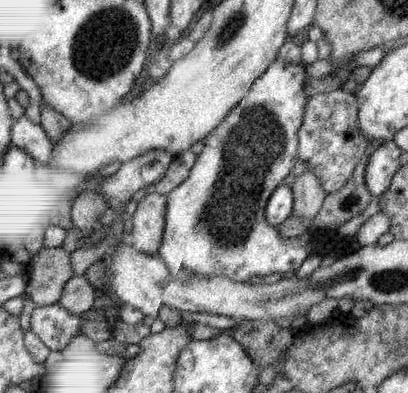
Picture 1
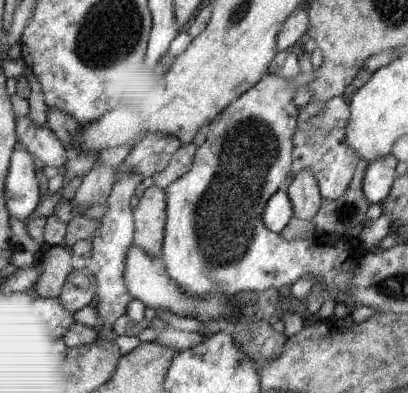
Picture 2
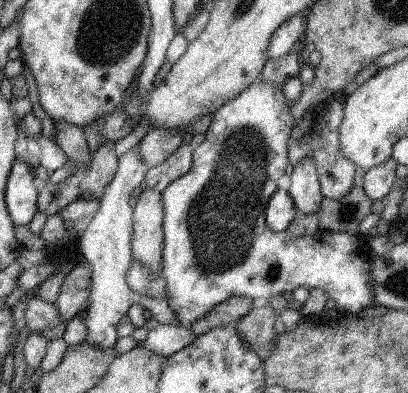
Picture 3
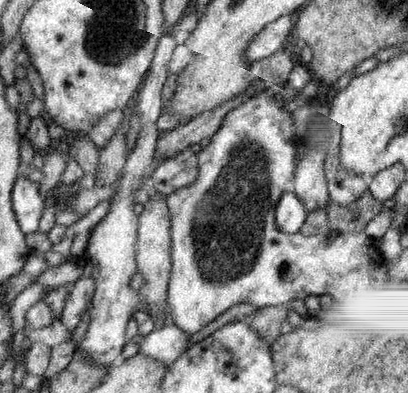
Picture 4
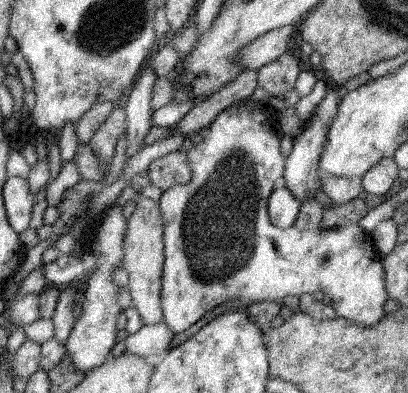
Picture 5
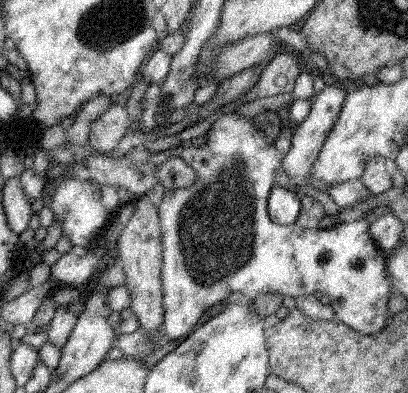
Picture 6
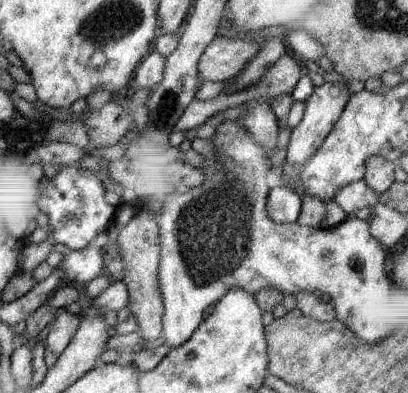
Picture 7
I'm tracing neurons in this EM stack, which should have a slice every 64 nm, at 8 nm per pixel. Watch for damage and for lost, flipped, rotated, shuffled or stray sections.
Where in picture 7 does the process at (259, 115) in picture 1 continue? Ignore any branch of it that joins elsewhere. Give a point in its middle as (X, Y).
(218, 237)

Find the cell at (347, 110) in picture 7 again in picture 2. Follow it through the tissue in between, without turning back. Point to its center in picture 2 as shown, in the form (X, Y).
(396, 97)

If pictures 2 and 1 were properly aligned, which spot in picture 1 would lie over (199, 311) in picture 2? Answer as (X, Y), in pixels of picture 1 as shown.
(203, 303)

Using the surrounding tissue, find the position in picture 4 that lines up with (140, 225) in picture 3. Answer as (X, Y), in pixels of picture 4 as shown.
(148, 229)

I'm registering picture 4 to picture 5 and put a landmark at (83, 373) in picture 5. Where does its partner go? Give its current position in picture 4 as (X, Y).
(91, 377)

